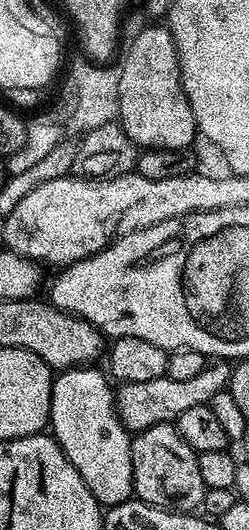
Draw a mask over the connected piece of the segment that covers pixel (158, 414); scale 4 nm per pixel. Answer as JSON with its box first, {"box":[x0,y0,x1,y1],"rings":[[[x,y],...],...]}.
{"box":[115,362,231,434],"rings":[[[215,362],[203,368],[201,374],[197,374],[193,378],[185,378],[181,382],[173,382],[165,375],[161,378],[153,378],[153,382],[119,384],[115,392],[115,410],[118,413],[119,421],[132,434],[145,430],[154,424],[173,422],[192,406],[210,404],[213,394],[226,389],[231,369],[230,363]]]}

